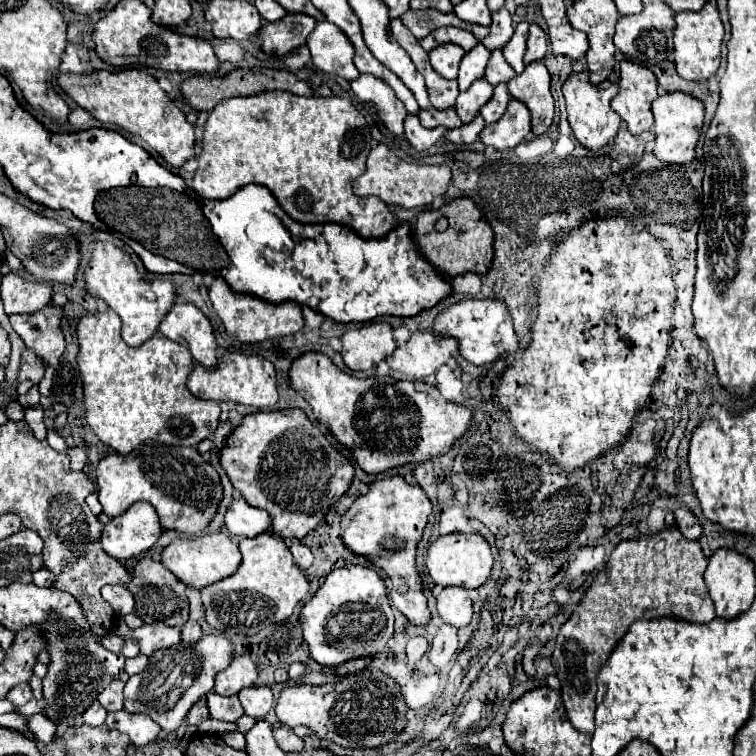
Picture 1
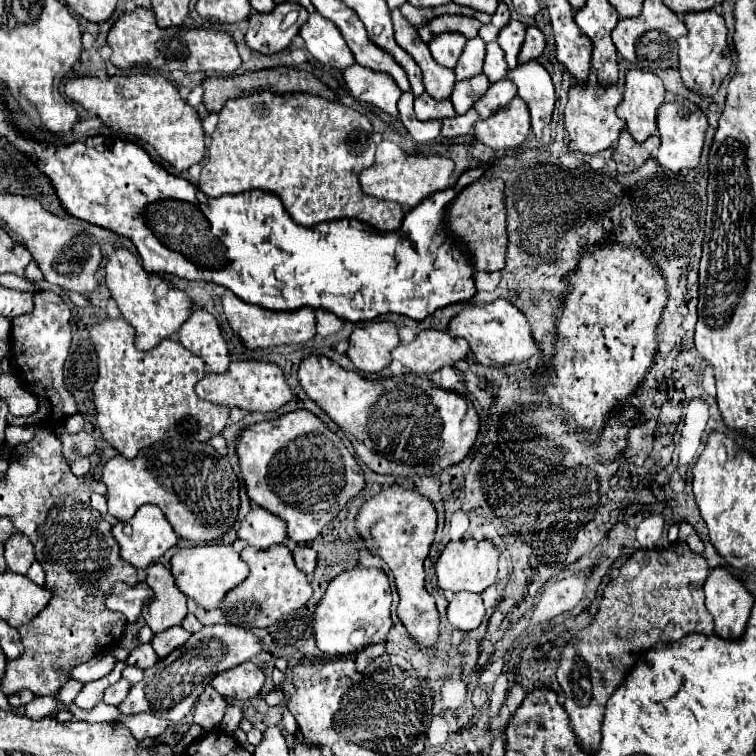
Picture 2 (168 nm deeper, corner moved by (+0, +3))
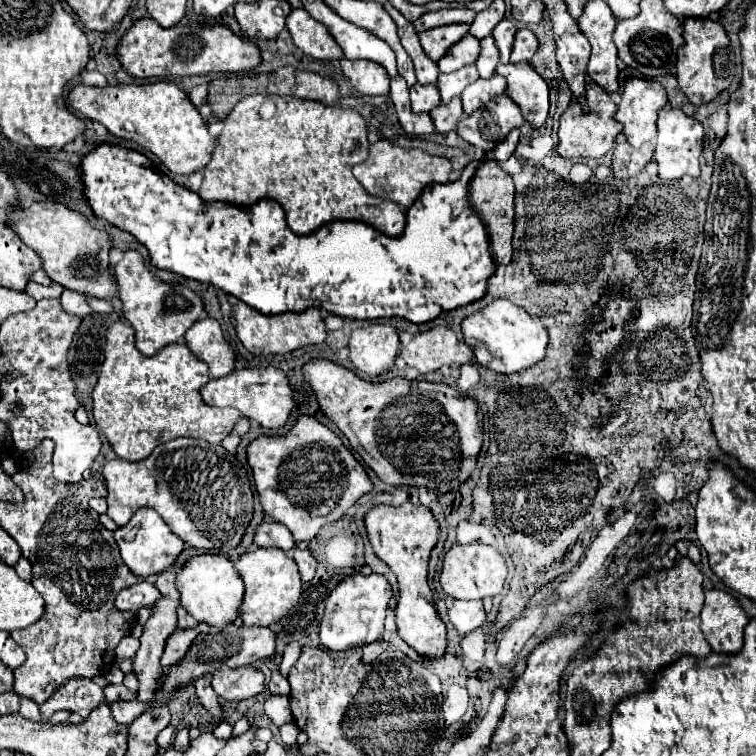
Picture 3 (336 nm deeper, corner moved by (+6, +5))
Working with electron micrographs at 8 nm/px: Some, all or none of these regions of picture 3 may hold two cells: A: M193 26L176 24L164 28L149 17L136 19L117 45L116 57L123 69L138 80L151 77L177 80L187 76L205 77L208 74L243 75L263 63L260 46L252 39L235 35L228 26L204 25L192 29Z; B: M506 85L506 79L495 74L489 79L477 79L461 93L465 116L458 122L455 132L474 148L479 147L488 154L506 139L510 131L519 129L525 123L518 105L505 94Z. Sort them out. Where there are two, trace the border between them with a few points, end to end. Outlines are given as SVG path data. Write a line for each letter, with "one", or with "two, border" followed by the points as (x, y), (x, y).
A: one
B: two, border (504, 94), (501, 93), (490, 98), (465, 116)

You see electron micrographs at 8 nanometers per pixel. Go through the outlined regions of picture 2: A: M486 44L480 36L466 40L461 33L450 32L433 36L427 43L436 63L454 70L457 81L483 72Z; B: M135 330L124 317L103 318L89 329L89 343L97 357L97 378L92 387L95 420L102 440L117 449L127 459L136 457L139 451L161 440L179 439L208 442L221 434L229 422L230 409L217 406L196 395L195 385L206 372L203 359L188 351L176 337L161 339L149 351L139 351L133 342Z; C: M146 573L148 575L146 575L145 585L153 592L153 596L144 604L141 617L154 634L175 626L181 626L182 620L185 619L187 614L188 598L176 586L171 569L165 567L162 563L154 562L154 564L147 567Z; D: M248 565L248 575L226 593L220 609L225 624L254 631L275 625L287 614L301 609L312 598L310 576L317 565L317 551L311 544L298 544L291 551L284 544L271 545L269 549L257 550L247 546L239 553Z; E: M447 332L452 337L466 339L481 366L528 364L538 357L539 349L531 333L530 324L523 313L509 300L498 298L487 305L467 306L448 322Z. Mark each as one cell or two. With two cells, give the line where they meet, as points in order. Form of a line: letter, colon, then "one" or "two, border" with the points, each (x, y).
A: two, border (467, 40), (460, 55), (454, 69)
B: one
C: one
D: two, border (292, 551), (293, 561), (309, 577)
E: one

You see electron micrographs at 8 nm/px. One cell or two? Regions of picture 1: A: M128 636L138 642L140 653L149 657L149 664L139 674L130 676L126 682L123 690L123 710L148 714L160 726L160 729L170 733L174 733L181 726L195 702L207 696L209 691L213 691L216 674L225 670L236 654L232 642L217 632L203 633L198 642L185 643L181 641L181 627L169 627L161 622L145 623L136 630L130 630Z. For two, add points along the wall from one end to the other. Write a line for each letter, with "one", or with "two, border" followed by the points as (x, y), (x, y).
A: two, border (180, 641), (171, 647), (153, 653), (149, 657)

